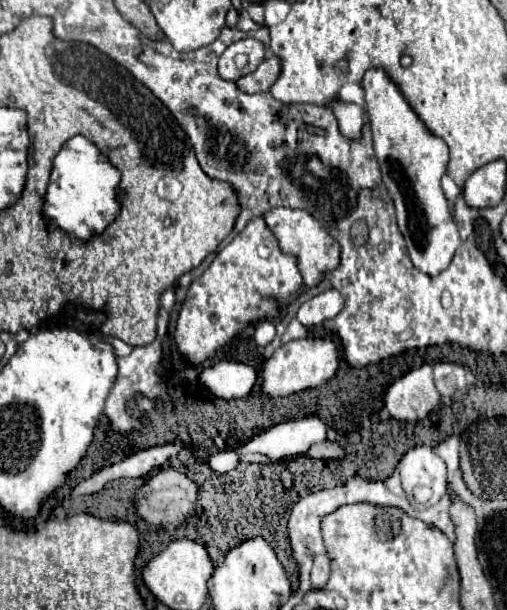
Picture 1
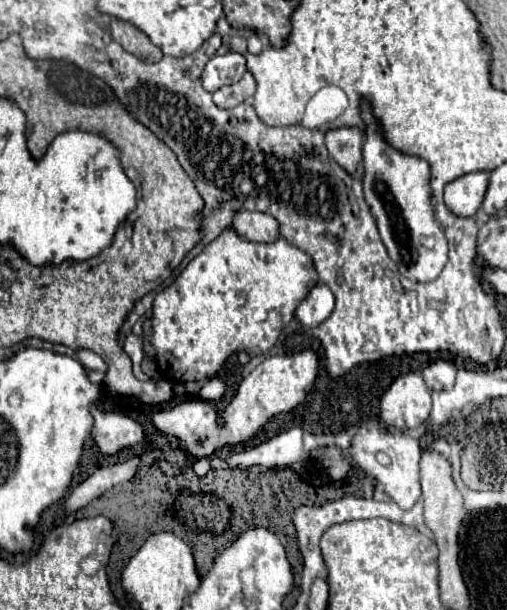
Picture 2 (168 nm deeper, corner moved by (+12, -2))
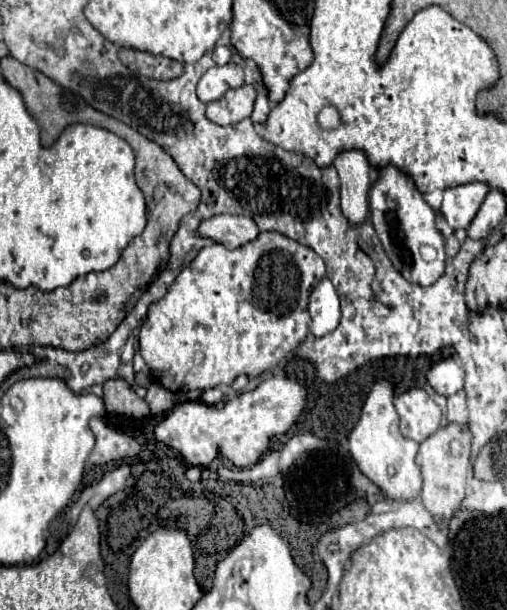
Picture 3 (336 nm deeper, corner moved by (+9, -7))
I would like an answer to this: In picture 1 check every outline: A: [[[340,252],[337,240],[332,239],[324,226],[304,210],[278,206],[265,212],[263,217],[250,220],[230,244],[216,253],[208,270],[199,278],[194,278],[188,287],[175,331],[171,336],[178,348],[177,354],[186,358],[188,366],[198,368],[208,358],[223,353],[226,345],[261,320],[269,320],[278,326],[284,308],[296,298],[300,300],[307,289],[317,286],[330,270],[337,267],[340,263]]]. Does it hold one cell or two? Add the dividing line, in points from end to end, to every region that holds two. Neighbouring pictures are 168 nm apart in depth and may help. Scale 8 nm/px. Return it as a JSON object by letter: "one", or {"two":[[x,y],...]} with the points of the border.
{"A":{"two":[[263,216],[265,225],[273,233],[279,247],[296,257],[297,268],[307,288]]}}

